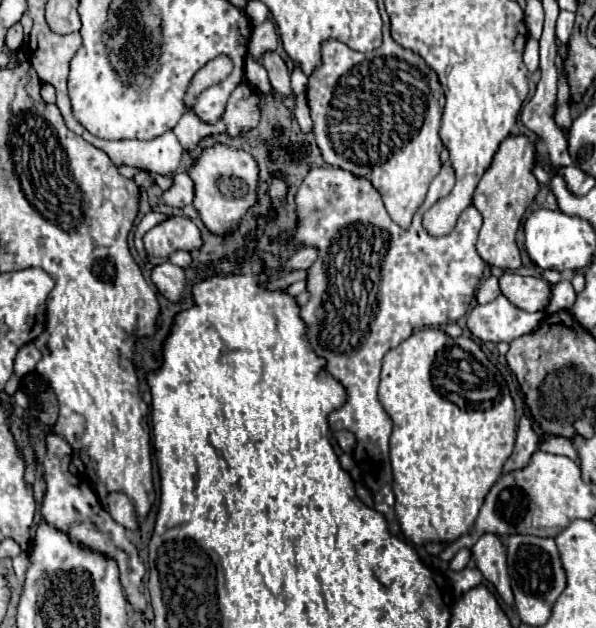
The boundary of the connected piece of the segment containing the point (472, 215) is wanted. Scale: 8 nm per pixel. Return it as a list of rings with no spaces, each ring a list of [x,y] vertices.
[[[444,164],[438,176],[432,180],[424,204],[414,214],[414,220],[408,230],[400,228],[386,212],[382,194],[372,186],[368,178],[358,178],[342,168],[316,168],[310,170],[304,178],[296,204],[300,208],[300,224],[296,228],[296,240],[318,248],[320,256],[310,266],[308,274],[308,292],[310,302],[302,306],[302,318],[308,324],[308,340],[316,354],[328,360],[328,372],[344,384],[348,390],[348,400],[342,408],[330,414],[332,430],[350,430],[356,436],[354,460],[362,470],[362,482],[372,492],[374,508],[386,516],[390,528],[398,528],[394,516],[394,494],[392,494],[392,470],[388,458],[388,440],[392,434],[392,420],[384,412],[378,400],[378,382],[380,382],[380,362],[390,348],[396,348],[406,340],[414,324],[450,324],[466,314],[478,282],[486,270],[486,262],[476,252],[478,230],[482,226],[482,214],[468,206],[452,234],[444,238],[432,238],[422,228],[422,214],[432,206],[432,202],[450,194],[454,188],[456,176],[450,164]]]

